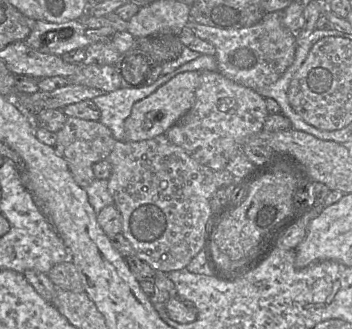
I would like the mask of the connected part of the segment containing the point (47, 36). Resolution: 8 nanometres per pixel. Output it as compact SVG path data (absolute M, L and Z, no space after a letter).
M41 20L32 22L31 32L24 41L40 53L62 56L76 49L85 49L90 44L85 31L78 20L65 23Z

